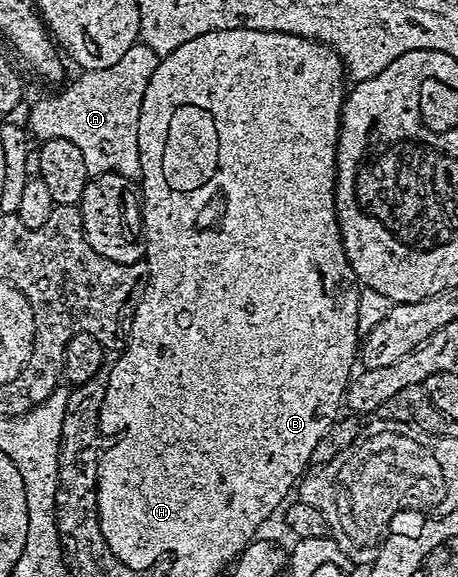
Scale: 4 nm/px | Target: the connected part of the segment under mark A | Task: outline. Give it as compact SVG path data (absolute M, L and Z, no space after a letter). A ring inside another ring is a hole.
M138 44L127 48L123 60L111 64L111 68L78 73L65 95L41 98L30 108L28 133L41 142L52 138L71 140L83 152L83 164L87 164L91 176L118 173L140 179L139 112L146 104L144 92L151 84L151 76L155 76L158 61L152 48Z

